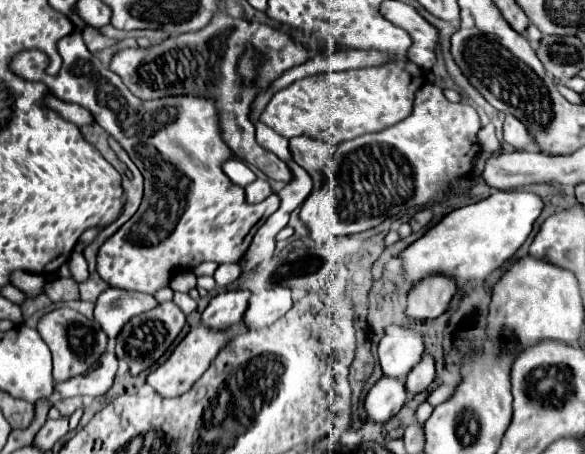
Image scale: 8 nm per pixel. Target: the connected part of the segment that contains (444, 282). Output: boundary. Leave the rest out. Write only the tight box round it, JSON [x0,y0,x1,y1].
[405,274,455,322]

